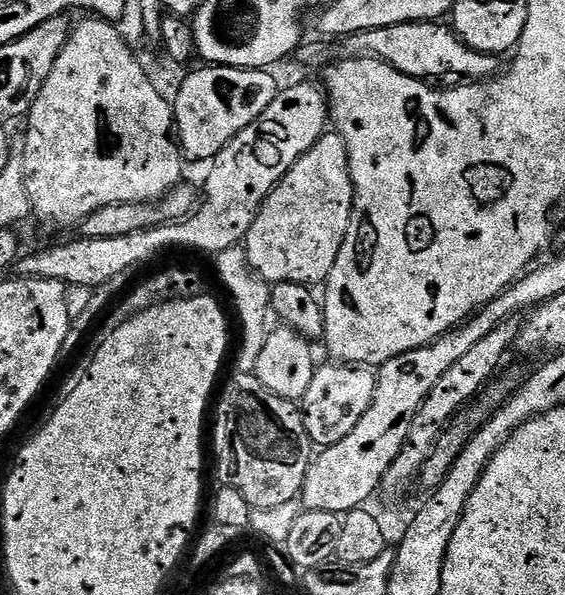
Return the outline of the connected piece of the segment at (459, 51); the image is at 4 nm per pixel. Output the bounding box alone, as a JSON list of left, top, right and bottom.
[338,21,500,81]

